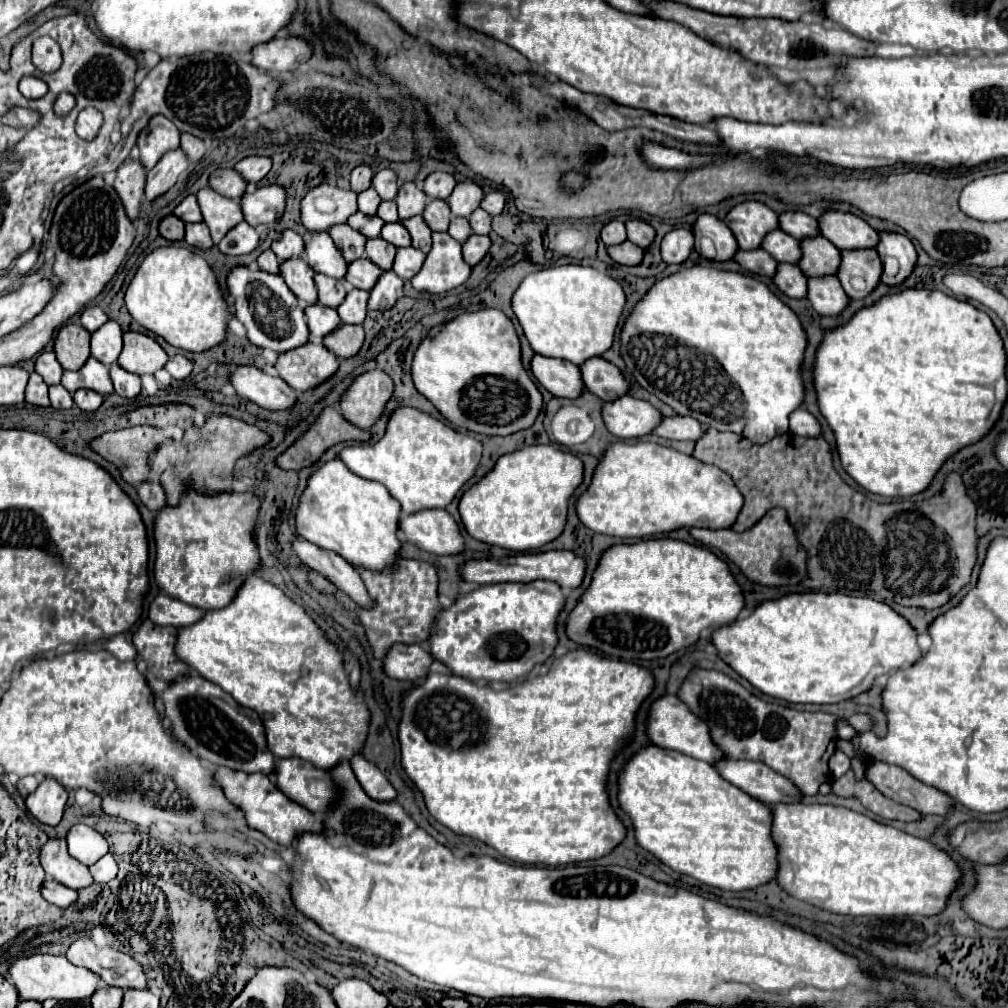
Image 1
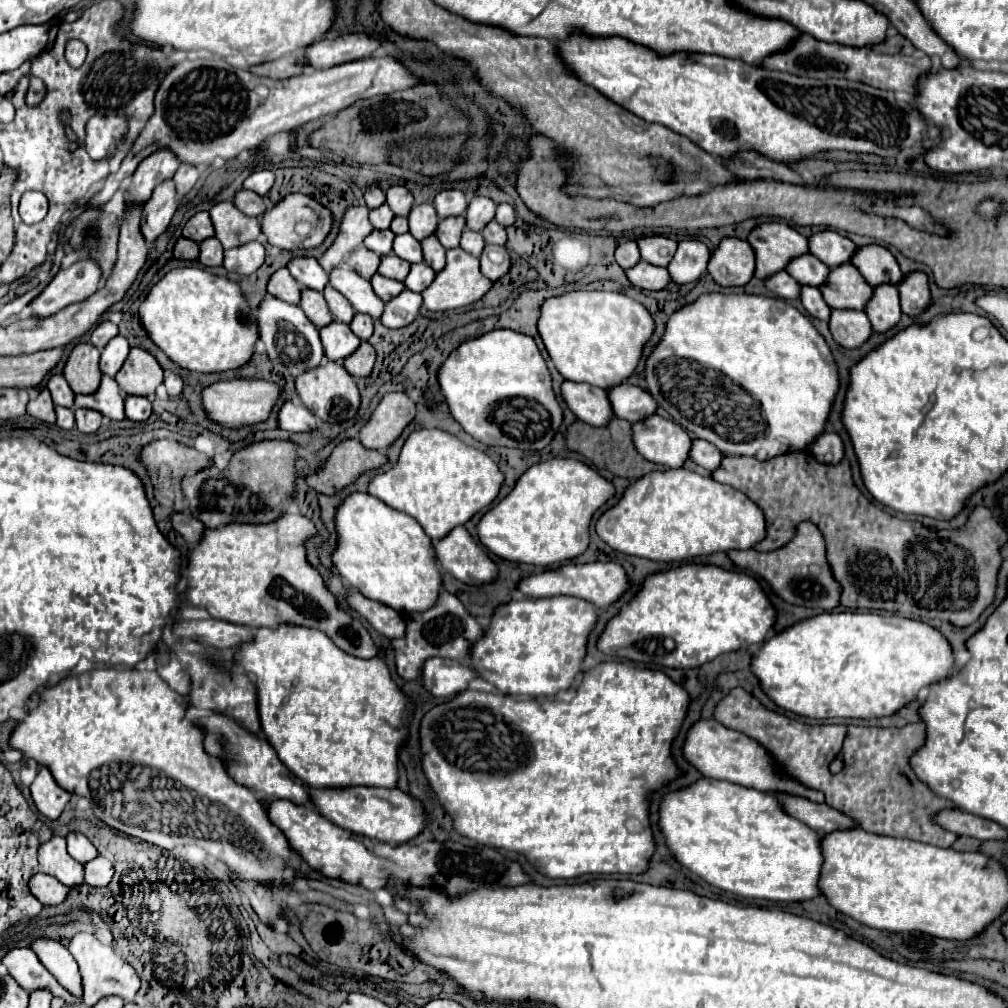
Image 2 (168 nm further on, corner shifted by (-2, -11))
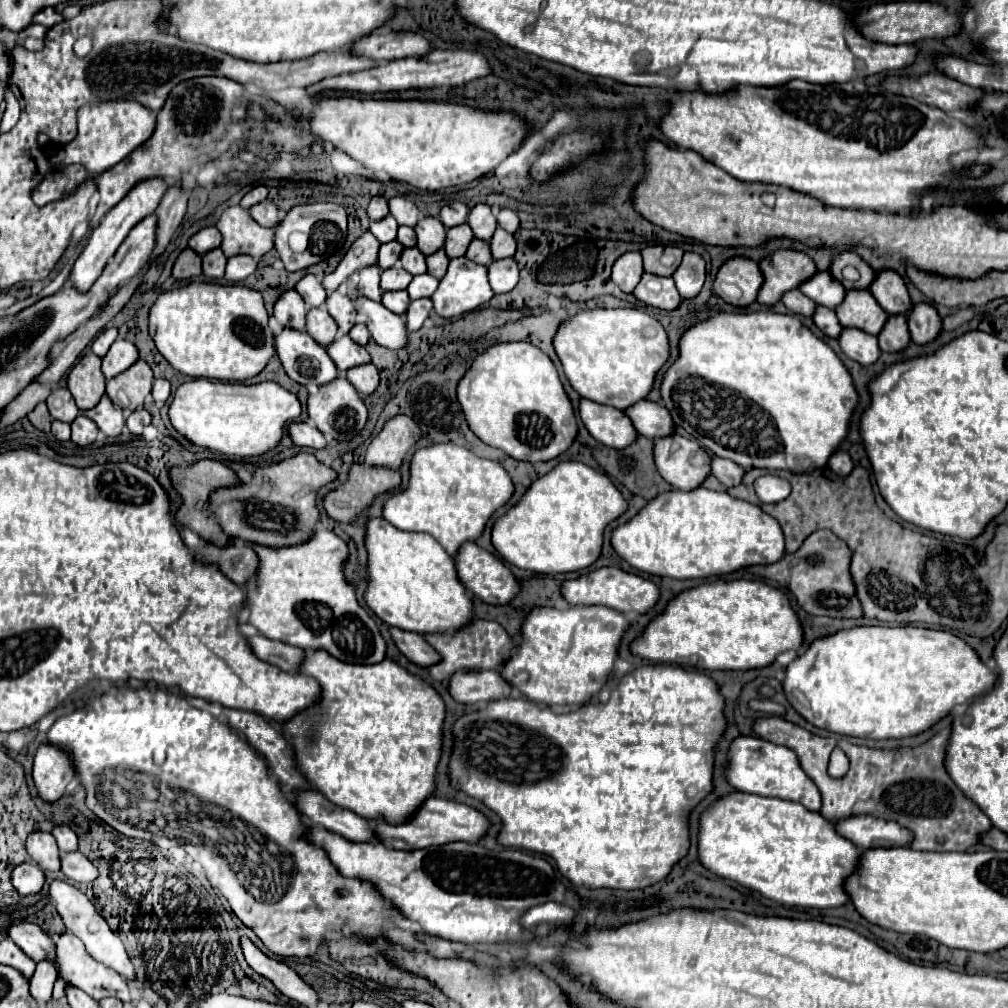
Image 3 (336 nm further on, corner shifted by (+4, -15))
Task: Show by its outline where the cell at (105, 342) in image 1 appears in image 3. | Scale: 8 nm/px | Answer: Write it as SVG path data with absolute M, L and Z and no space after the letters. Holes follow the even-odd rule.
M118 338L118 340L110 346L108 354L102 358L102 372L104 372L106 380L110 380L110 378L114 378L116 374L120 374L120 372L124 372L126 368L130 368L138 358L140 358L140 356L138 356L138 348L136 348L132 342L128 342L128 340L124 340L124 338Z

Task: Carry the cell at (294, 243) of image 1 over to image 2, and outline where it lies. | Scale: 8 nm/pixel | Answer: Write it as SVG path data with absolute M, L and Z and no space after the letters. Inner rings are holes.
M296 256L286 264L286 268L302 288L324 290L324 286L328 284L328 274L320 268L318 260L312 256Z

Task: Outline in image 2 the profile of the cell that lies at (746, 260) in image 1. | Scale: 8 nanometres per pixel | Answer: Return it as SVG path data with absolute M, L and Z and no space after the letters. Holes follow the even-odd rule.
M776 272L776 276L768 278L764 284L770 292L774 292L776 296L780 296L784 300L798 298L798 294L800 294L800 284L788 272Z

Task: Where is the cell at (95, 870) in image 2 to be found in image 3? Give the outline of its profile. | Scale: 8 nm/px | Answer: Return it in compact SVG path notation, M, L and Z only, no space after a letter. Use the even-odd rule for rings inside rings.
M68 852L60 854L60 864L62 864L62 874L70 880L76 882L92 882L98 878L96 866L80 852Z

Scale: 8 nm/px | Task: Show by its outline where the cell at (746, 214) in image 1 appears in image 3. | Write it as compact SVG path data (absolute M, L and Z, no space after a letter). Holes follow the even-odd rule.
M794 250L774 252L768 260L760 262L760 270L764 274L764 284L760 288L758 302L766 306L774 306L786 292L798 290L804 280L818 272L812 258Z

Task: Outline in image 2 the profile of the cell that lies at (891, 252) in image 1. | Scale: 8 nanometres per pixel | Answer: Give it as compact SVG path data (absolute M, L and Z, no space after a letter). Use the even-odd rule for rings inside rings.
M920 270L910 272L898 284L900 306L902 312L908 316L918 316L930 304L930 290L928 290L928 276Z

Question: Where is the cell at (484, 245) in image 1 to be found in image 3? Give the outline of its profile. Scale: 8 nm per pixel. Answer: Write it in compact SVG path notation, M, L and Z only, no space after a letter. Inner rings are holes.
M504 258L504 260L494 260L488 266L488 278L490 286L496 294L510 292L518 284L518 264L514 258Z

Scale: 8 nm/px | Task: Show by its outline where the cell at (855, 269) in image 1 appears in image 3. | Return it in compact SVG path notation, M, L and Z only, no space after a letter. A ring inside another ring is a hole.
M890 316L884 330L878 336L880 348L888 354L896 354L900 350L906 350L910 344L910 330L904 316Z

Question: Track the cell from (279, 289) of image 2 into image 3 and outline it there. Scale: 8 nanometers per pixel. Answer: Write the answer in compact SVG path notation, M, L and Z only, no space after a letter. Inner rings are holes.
M288 290L280 296L280 300L274 306L274 318L282 328L294 328L304 330L306 326L306 304L302 296L296 290Z

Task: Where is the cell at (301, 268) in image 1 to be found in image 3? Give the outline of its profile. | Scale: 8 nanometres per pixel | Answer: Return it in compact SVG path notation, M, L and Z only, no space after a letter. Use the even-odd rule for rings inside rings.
M320 306L320 308L312 308L312 310L308 312L306 332L308 332L320 346L328 348L330 342L336 340L338 326L334 324L334 318L326 312L326 308Z

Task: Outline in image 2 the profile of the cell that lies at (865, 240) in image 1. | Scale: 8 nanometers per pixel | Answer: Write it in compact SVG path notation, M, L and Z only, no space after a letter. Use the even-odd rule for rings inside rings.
M880 244L858 246L856 256L852 256L850 262L860 270L860 274L864 276L864 280L868 280L870 286L878 286L884 282L890 284L900 282L902 272L898 268L896 258L890 254L888 248Z

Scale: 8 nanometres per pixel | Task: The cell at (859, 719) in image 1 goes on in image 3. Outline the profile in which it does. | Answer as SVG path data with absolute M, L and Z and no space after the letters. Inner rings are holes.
M782 718L758 720L754 724L754 732L756 732L756 736L760 736L764 740L788 746L798 754L804 772L818 784L818 788L822 792L822 810L820 812L828 820L844 820L844 818L862 816L862 814L884 818L884 820L894 820L900 826L914 832L916 838L910 844L910 848L934 850L934 852L966 852L970 846L976 846L980 842L980 836L992 828L992 822L988 820L988 816L962 794L962 790L952 782L952 778L946 772L946 748L948 748L948 738L952 732L950 724L946 724L946 728L942 728L930 742L922 744L920 748L900 748L900 750L884 752L884 750L874 750L874 748L866 748L866 746L854 746L846 740L840 740L838 746L844 750L844 754L850 760L850 770L842 778L832 778L828 774L830 752L836 746L834 738L820 738L804 728L796 728L794 724L790 724Z

